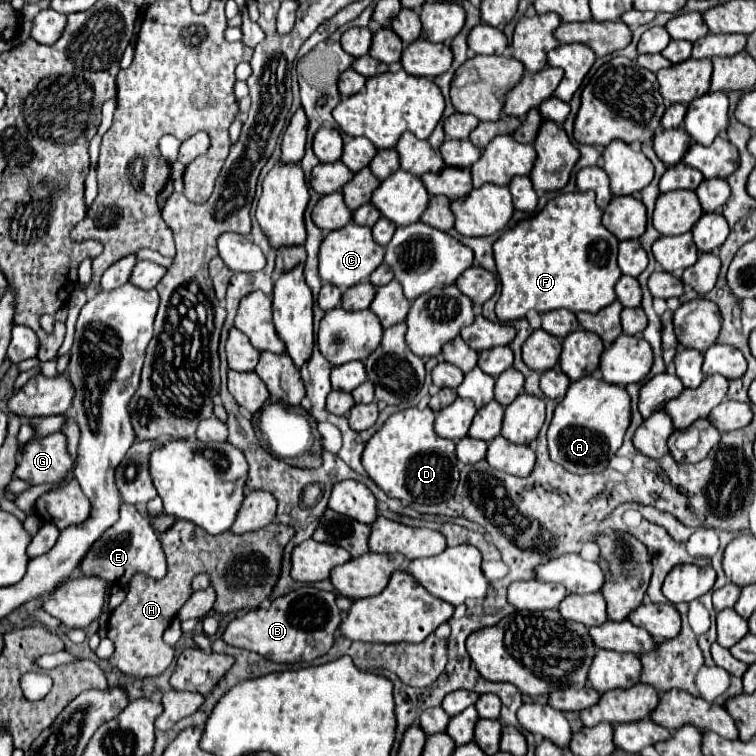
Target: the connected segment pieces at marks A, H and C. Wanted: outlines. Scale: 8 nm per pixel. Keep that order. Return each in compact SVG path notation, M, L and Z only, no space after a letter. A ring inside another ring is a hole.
M586 375L570 383L564 399L554 409L554 417L548 427L550 457L570 473L600 473L608 467L608 461L622 445L628 425L630 395L626 393L626 389Z
M178 519L164 535L160 535L160 543L162 543L162 549L168 559L166 577L164 579L148 579L148 575L134 575L130 579L126 599L122 601L122 605L118 605L112 611L112 615L108 619L108 639L112 639L114 647L116 647L114 655L110 657L110 663L114 667L118 667L122 673L136 675L136 677L150 677L150 675L160 675L162 671L166 671L166 667L174 659L174 649L162 641L162 633L172 623L172 617L176 617L176 611L190 597L192 577L198 573L208 573L212 577L212 587L216 589L216 595L218 595L218 607L214 607L214 611L226 615L236 609L254 609L262 601L268 599L272 587L276 585L278 575L280 575L282 551L292 537L294 537L294 529L288 525L282 525L282 523L270 523L258 531L250 531L244 535L236 535L230 531L224 531L220 535L208 535L208 531L196 527L194 523Z
M348 223L342 229L328 233L320 245L320 277L324 283L332 283L340 289L348 289L360 281L368 281L370 273L382 263L384 247L372 237L370 227Z

